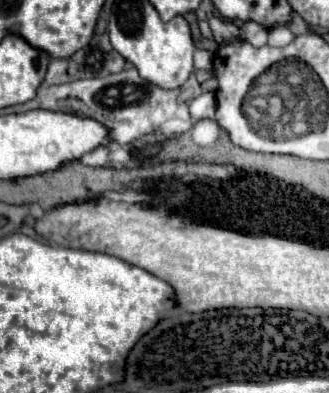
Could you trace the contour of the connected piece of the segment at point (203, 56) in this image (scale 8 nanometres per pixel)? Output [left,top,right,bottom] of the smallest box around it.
[194,49,213,70]

